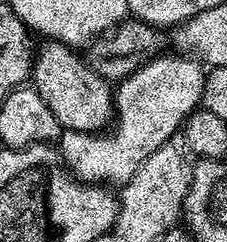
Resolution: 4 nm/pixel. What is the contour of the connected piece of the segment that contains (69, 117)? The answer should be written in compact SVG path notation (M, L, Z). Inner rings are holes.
M58 41L44 42L44 47L38 48L33 59L33 86L37 93L41 93L41 101L53 109L53 117L57 117L60 128L68 131L93 131L100 132L111 120L114 114L115 101L113 87L102 75L95 72L94 66L87 63L79 55L74 55L68 44Z

